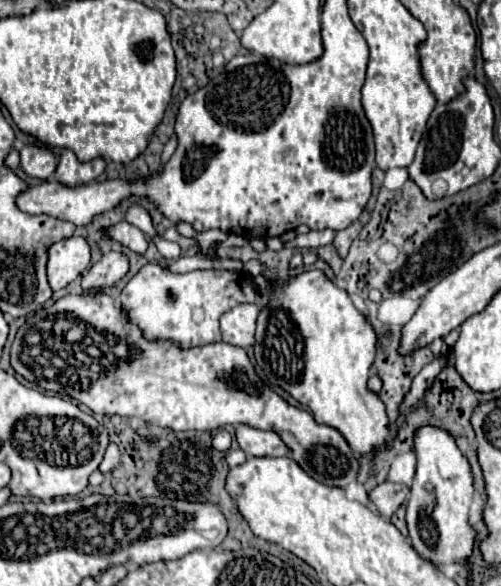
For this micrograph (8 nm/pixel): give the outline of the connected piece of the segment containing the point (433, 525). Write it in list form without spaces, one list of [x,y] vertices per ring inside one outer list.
[[[437,426],[415,430],[413,452],[417,456],[417,470],[407,500],[407,528],[413,548],[437,566],[465,562],[475,544],[475,530],[467,520],[473,500],[471,464],[457,448],[455,438]]]

